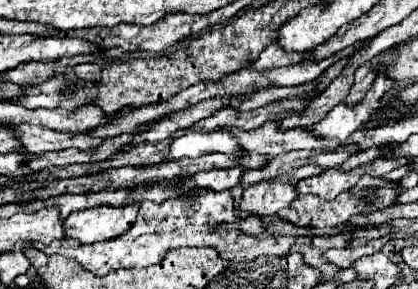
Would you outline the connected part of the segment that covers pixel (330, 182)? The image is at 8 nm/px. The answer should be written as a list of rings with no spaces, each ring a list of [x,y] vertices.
[[[364,164],[358,166],[354,170],[326,170],[318,176],[312,178],[304,178],[296,184],[296,192],[298,194],[316,194],[320,200],[334,200],[340,192],[354,188],[354,184],[358,182],[358,178],[362,174],[370,174],[372,172],[372,164]]]

